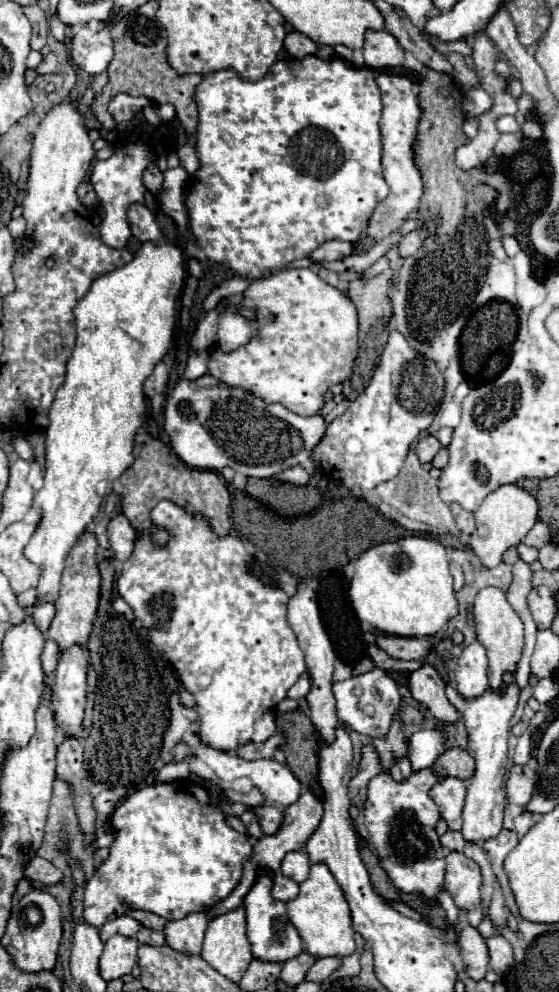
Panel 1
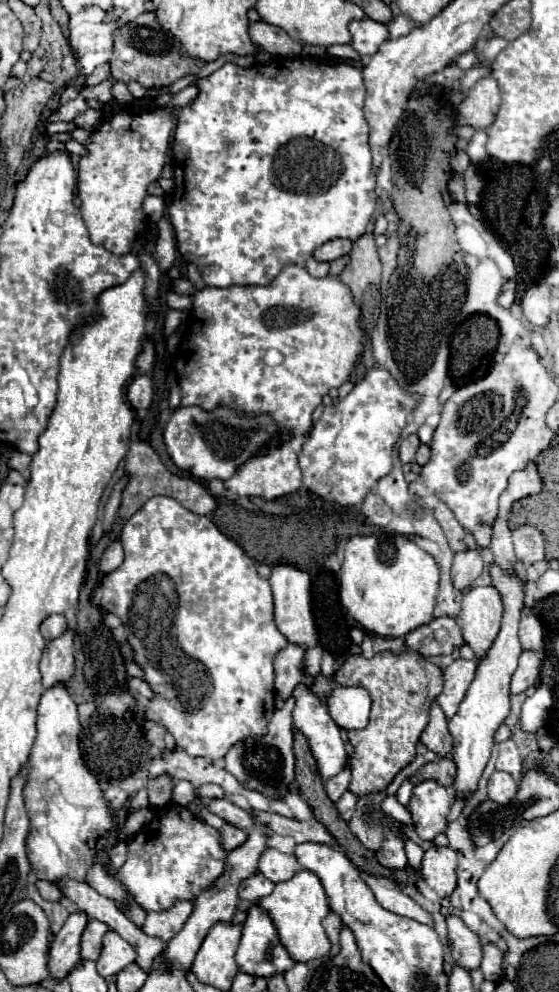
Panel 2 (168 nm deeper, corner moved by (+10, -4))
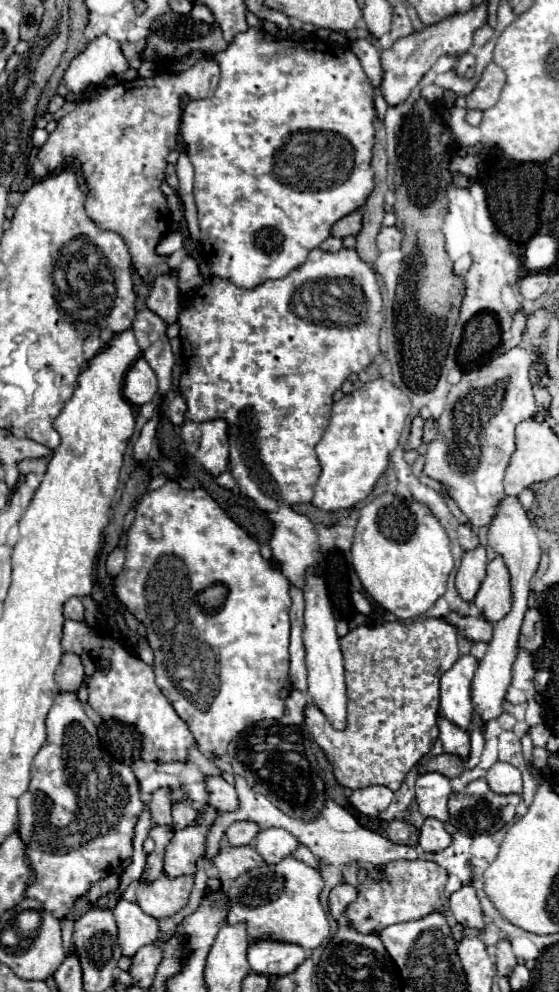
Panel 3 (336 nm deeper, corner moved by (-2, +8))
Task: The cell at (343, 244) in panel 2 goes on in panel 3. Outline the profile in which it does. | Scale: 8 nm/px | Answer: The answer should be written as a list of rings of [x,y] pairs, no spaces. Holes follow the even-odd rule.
[[[356,210],[356,212],[350,212],[348,216],[340,218],[334,226],[332,226],[332,236],[336,238],[344,238],[344,236],[356,236],[362,228],[362,214]]]

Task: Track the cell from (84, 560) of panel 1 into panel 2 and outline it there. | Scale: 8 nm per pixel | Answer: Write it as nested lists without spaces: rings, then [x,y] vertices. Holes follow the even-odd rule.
[[[68,628],[64,636],[48,640],[40,660],[42,684],[50,688],[56,682],[66,682],[74,674],[74,630]]]

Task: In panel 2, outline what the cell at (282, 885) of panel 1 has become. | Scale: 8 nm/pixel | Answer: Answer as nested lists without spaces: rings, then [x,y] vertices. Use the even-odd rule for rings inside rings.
[[[256,874],[240,884],[240,898],[250,904],[258,904],[264,896],[270,896],[272,890],[274,890],[274,884],[262,874]]]

